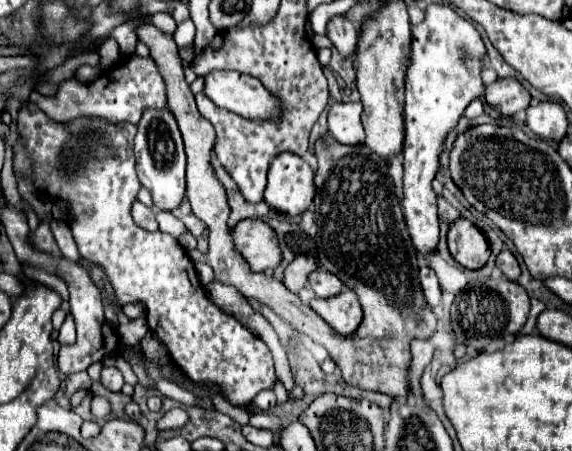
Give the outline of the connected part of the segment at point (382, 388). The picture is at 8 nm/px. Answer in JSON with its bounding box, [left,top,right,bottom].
[136,24,436,400]

